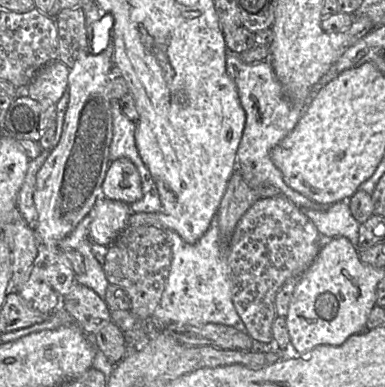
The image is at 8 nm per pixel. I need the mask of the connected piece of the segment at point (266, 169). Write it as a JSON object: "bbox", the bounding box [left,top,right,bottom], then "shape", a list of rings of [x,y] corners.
{"bbox":[226,49,305,194],"shape":[[[227,49],[226,68],[236,85],[240,104],[246,114],[245,127],[237,150],[237,166],[254,167],[259,172],[259,176],[256,176],[258,181],[270,183],[282,194],[281,190],[290,186],[272,162],[270,153],[294,129],[305,110],[295,108],[286,99],[269,61],[247,64],[240,59],[240,54]]]}

